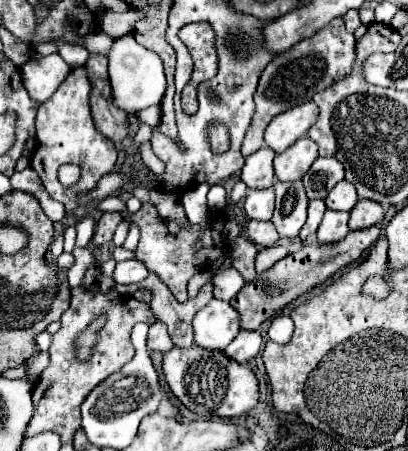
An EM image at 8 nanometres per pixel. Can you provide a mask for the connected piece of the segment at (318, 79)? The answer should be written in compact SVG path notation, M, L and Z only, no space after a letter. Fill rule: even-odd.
M341 18L333 20L327 28L315 34L315 38L301 40L291 50L275 56L269 66L263 70L257 92L255 92L255 104L257 110L253 114L251 126L243 140L243 156L251 156L257 152L257 148L263 146L263 130L265 126L281 112L299 106L303 102L309 102L313 94L329 88L329 84L335 84L343 78L347 78L355 64L355 36L345 30L345 24Z

